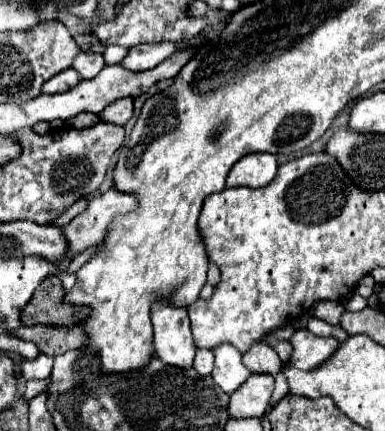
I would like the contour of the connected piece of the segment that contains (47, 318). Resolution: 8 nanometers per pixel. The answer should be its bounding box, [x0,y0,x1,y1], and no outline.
[22,275,90,327]

